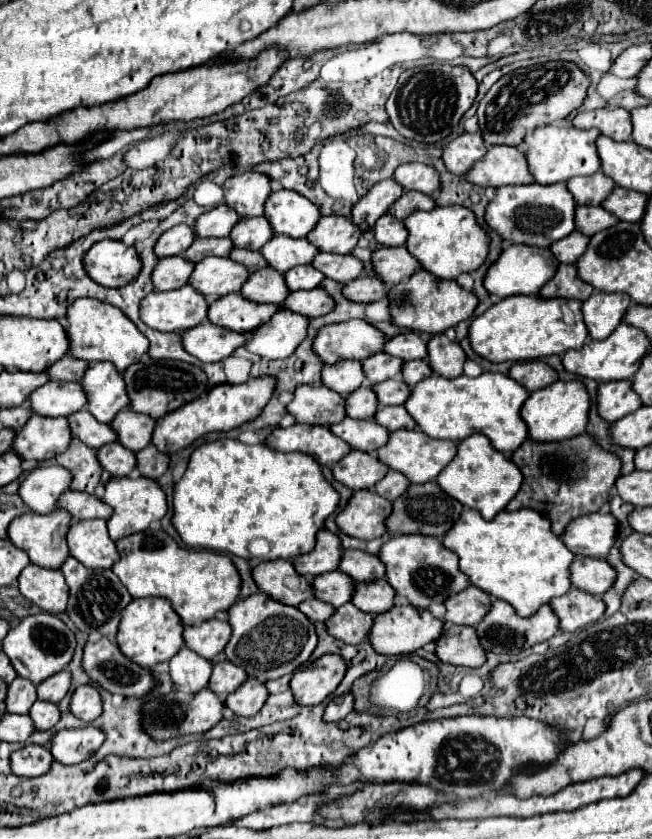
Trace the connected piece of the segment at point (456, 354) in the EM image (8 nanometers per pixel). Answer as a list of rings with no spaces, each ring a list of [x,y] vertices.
[[[436,334],[428,340],[426,348],[428,348],[428,364],[434,374],[442,378],[458,378],[462,374],[466,356],[456,342],[448,340],[444,334]]]

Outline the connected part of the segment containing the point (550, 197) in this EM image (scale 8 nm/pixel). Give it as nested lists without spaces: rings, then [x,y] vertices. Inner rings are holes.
[[[526,184],[526,186],[502,186],[486,206],[486,224],[502,236],[504,242],[528,244],[536,248],[548,248],[552,242],[568,236],[574,230],[576,202],[570,198],[564,184]]]

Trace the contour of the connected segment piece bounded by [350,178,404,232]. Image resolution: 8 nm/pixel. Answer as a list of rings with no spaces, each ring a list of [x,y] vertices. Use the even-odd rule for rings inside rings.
[[[390,178],[390,180],[382,180],[378,184],[374,184],[352,208],[350,212],[350,220],[354,222],[356,228],[360,228],[362,232],[372,230],[376,220],[386,214],[386,206],[394,204],[400,196],[402,196],[402,188]]]

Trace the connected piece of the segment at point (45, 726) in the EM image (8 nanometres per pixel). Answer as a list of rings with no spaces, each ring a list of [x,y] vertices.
[[[36,700],[36,702],[32,704],[28,716],[32,718],[36,730],[50,730],[50,728],[58,722],[60,712],[58,712],[58,706],[56,706],[56,704]]]

